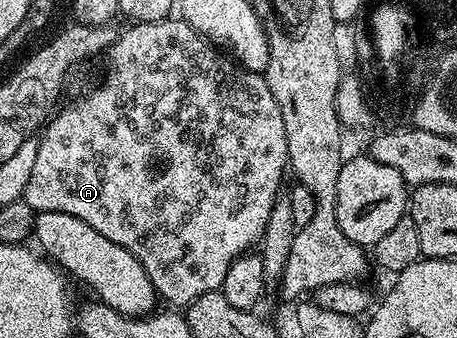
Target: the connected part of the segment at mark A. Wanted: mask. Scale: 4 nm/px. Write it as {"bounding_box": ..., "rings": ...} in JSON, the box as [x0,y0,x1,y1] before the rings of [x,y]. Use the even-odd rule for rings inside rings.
{"bounding_box":[24,17,288,309],"rings":[[[180,17],[135,23],[127,28],[105,52],[106,76],[103,77],[102,84],[92,88],[79,103],[66,108],[63,106],[45,124],[46,133],[43,136],[41,134],[38,142],[36,165],[32,165],[32,177],[28,177],[28,189],[24,198],[36,213],[72,213],[72,217],[88,221],[88,225],[92,225],[96,233],[104,233],[108,241],[116,241],[116,245],[128,249],[128,253],[132,253],[132,257],[136,257],[136,261],[144,265],[159,296],[175,303],[170,304],[175,308],[182,309],[186,304],[196,301],[196,297],[219,290],[234,262],[259,246],[264,225],[268,225],[268,217],[272,214],[272,205],[276,205],[284,191],[282,178],[288,175],[288,137],[280,105],[276,105],[276,97],[272,97],[272,89],[268,89],[265,74],[247,71],[238,66],[221,50],[211,46],[203,36],[197,35]]]}

